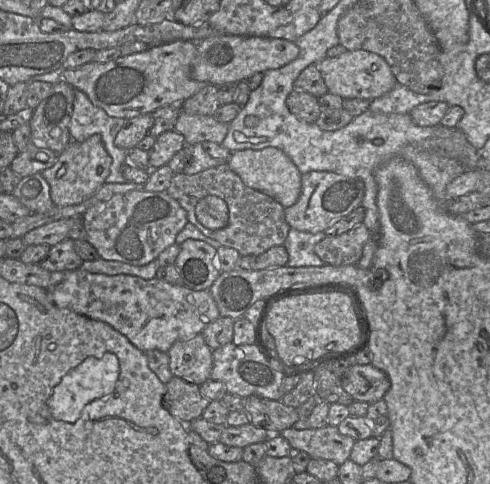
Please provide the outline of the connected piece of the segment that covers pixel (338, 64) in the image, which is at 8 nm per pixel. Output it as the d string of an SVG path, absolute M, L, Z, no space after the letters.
M346 50L337 57L326 57L317 64L329 92L343 99L374 100L391 91L397 81L383 57L366 50Z

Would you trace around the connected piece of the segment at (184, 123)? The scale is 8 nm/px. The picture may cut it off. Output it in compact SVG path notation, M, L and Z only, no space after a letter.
M181 110L174 131L183 135L186 145L204 141L221 144L228 133L228 124L217 121L213 116L190 114Z

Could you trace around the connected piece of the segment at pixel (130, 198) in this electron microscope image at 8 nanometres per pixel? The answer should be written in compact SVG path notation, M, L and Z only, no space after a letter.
M146 191L114 195L111 199L89 208L81 219L86 232L86 241L95 248L101 259L134 266L144 266L157 259L163 250L176 242L177 235L188 223L186 211L167 192Z

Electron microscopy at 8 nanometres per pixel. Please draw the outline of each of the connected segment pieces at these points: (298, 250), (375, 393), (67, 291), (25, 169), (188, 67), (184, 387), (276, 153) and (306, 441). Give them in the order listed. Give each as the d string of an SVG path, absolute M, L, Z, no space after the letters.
M291 228L283 245L289 255L287 266L322 267L326 265L326 263L314 252L315 245L326 237L327 235L324 232L312 234Z
M352 364L343 374L342 386L354 401L374 403L390 388L387 374L371 364Z
M77 269L68 272L60 284L49 290L49 294L57 307L67 308L79 315L110 325L143 352L159 350L167 353L176 342L201 334L207 325L221 316L209 290L196 291L184 285L169 284L158 278L144 280L131 275L109 276Z
M30 143L15 157L9 168L20 177L28 177L52 167L58 156L50 149Z
M179 40L152 46L146 51L122 56L107 63L89 62L75 69L65 69L62 81L83 92L109 116L130 119L152 114L162 107L181 106L207 85L213 85L192 77L196 45L197 42Z
M173 376L165 386L163 405L173 417L184 424L202 417L210 400L201 394L198 385Z
M274 147L239 150L231 153L227 163L246 186L267 194L283 207L290 207L298 201L302 174L282 150Z
M331 425L301 430L291 427L283 430L280 435L289 442L293 450L303 451L311 458L330 460L338 465L349 459L356 442Z

